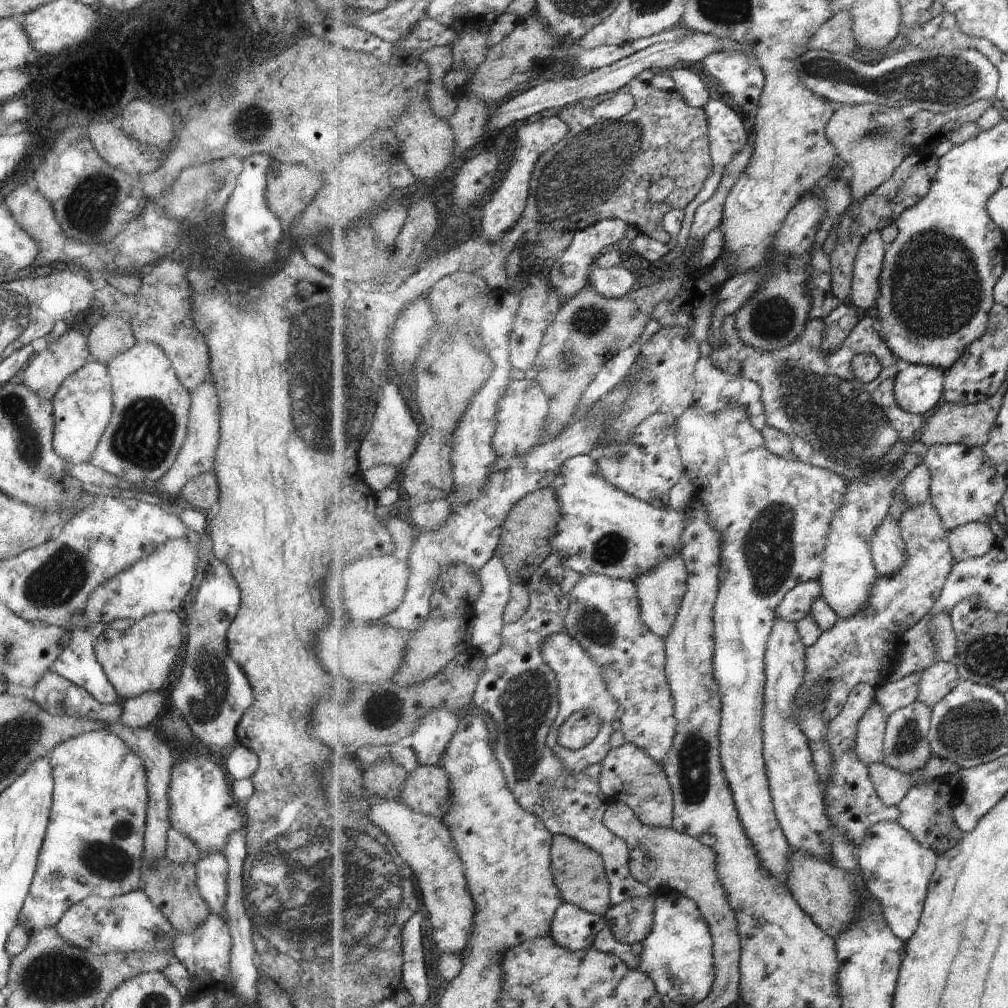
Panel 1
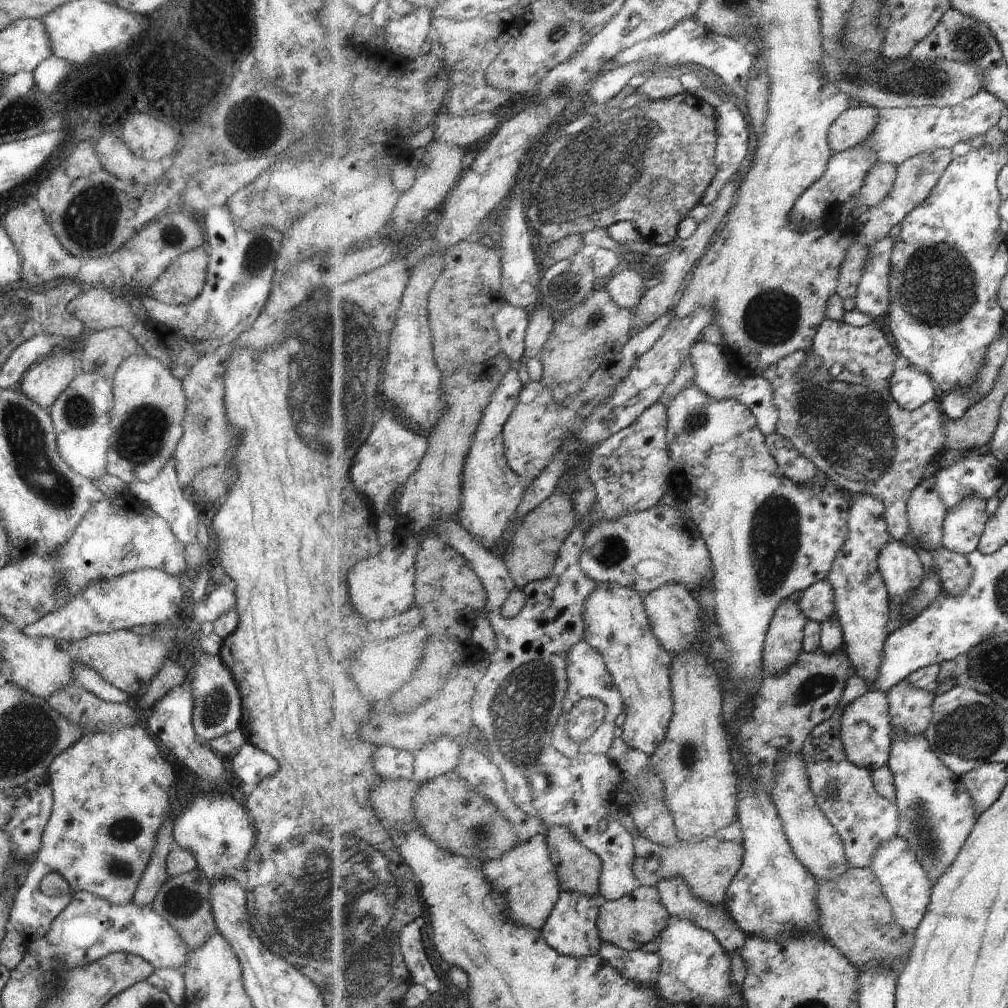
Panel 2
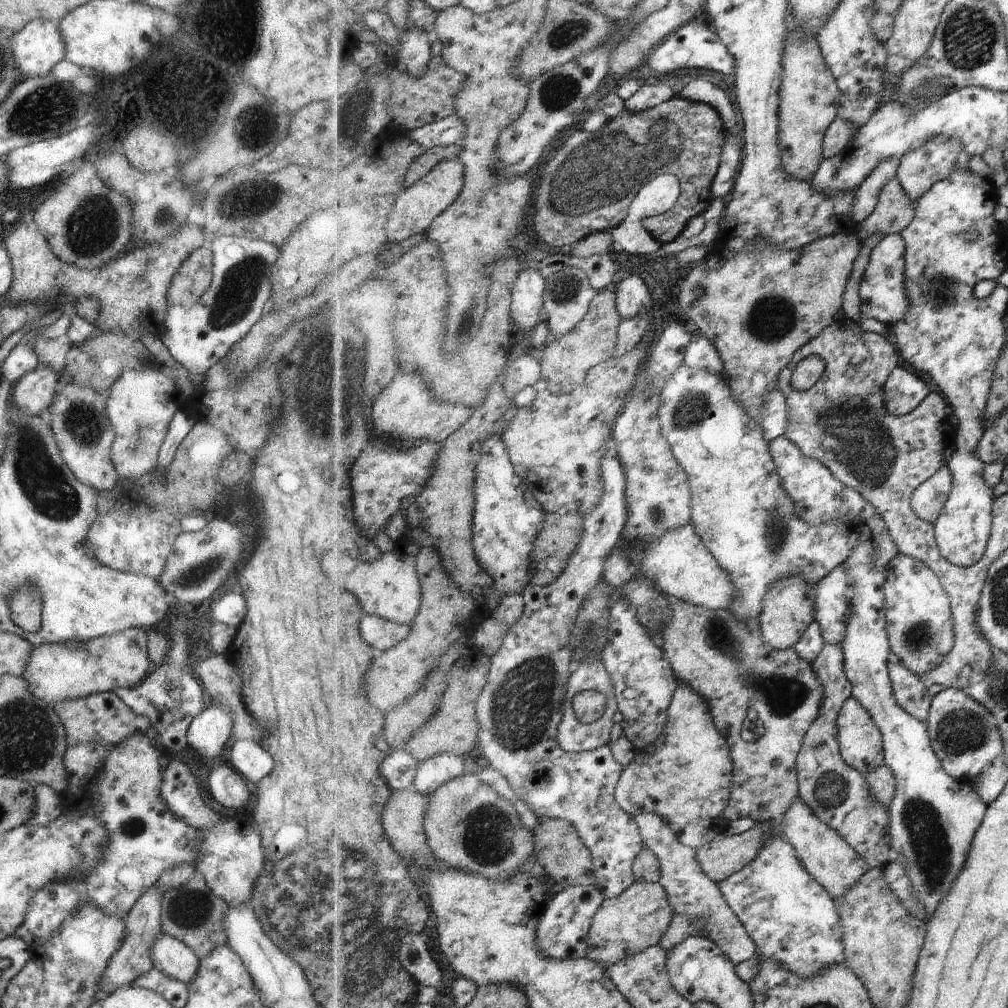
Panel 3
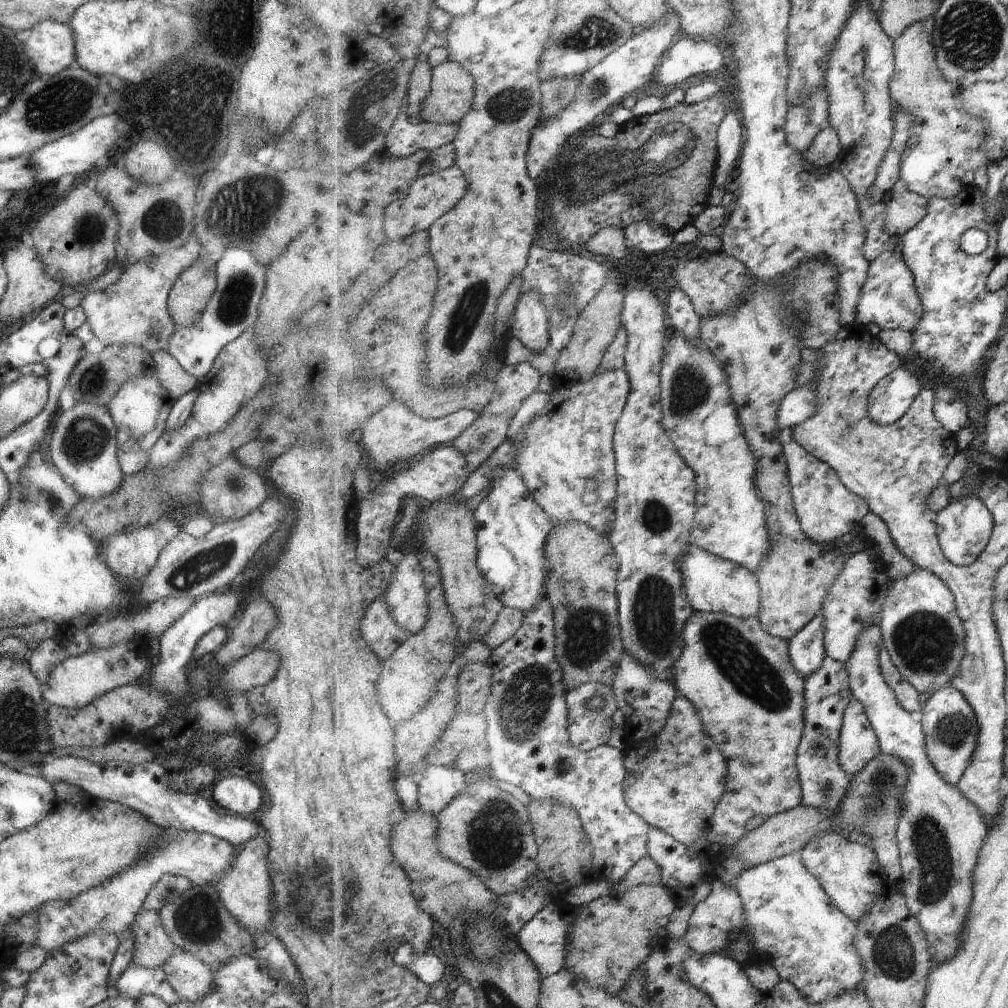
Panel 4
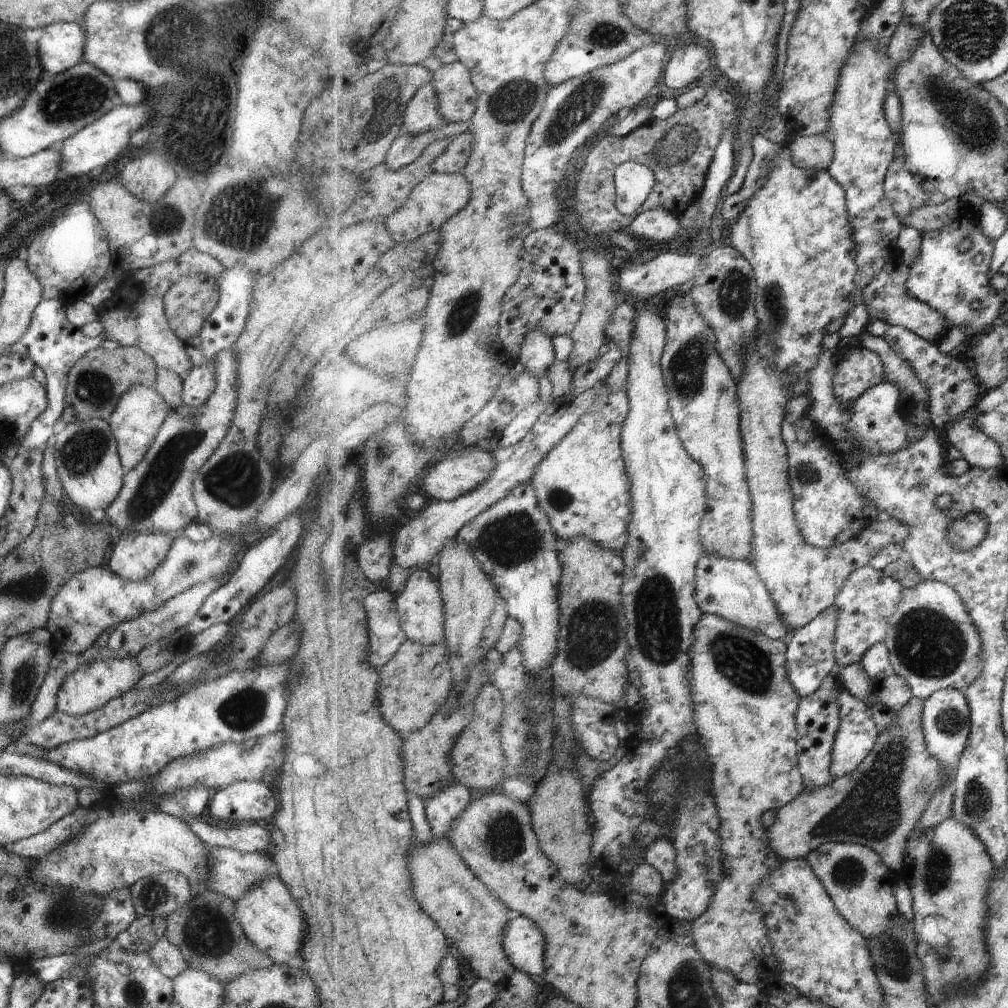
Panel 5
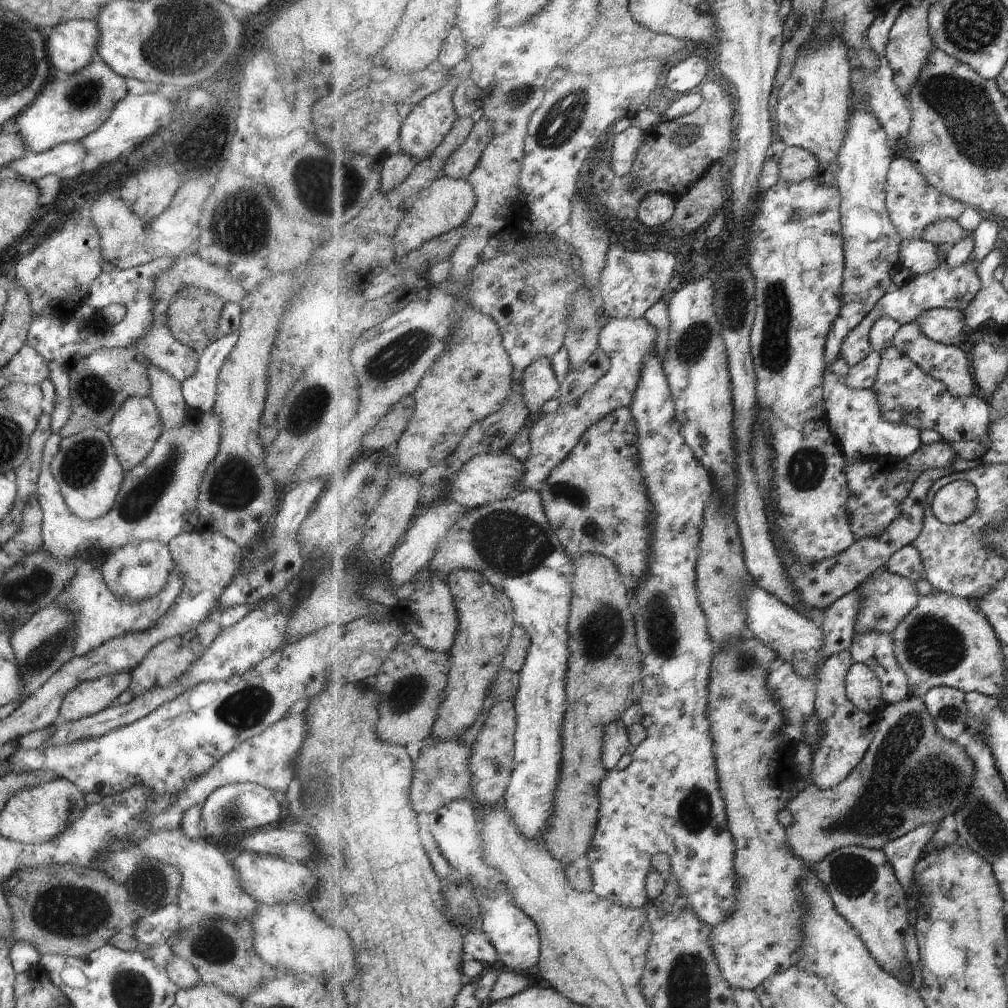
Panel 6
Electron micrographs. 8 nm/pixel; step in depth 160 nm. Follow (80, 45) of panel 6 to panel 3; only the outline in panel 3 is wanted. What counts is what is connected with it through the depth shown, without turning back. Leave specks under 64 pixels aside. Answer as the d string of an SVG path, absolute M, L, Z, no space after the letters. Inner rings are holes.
M37 18L27 22L9 38L15 66L21 70L20 74L46 76L63 59L65 48L57 24L57 21Z

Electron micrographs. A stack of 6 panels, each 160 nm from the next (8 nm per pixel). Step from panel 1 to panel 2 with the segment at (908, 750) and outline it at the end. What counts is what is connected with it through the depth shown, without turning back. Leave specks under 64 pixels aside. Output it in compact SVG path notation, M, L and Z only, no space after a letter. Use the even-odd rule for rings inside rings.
M904 681L888 693L888 698L894 732L925 735L933 720L936 695Z

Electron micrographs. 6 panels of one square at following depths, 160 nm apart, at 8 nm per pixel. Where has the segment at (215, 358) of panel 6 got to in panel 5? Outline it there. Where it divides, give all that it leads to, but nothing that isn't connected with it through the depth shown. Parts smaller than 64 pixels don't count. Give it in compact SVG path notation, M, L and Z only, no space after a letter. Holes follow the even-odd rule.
M213 359L201 368L192 368L185 380L182 380L180 395L181 405L195 407L205 402L213 392L215 379L213 378Z

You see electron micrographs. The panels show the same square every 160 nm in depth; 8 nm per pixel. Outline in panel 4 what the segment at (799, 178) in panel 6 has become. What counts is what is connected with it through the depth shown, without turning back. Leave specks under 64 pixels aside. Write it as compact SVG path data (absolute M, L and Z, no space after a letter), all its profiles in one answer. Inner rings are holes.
M831 126L823 129L814 140L813 146L803 156L816 167L831 167L841 154L842 142L839 133Z

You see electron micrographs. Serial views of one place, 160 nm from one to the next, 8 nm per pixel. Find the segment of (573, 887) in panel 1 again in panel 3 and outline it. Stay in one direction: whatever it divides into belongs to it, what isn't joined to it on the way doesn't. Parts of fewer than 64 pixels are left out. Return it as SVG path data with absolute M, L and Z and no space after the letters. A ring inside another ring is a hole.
M541 819L539 828L533 832L535 836L534 855L559 889L596 883L595 862L591 850L583 843L571 822L563 819Z

